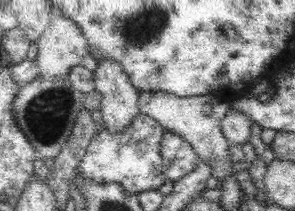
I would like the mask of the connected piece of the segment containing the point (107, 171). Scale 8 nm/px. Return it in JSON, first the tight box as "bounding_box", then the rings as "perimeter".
{"bounding_box":[76,113,166,194],"perimeter":[[[139,113],[125,134],[111,135],[105,128],[96,133],[89,143],[87,153],[80,161],[76,172],[81,172],[85,180],[101,183],[115,182],[121,184],[125,191],[140,194],[149,188],[158,189],[166,179],[163,173],[160,141],[163,128],[153,118]]]}

